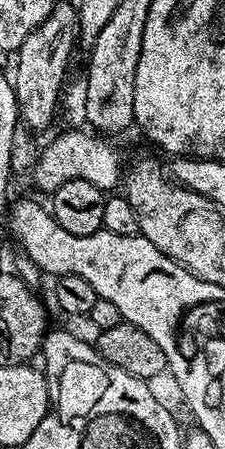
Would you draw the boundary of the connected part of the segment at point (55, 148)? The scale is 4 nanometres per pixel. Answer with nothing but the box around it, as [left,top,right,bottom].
[32,129,123,195]

